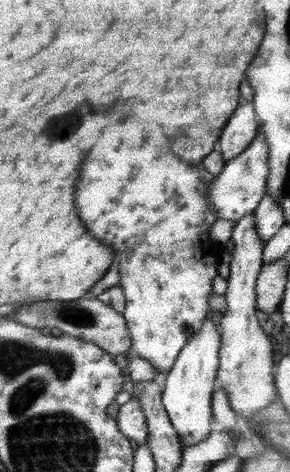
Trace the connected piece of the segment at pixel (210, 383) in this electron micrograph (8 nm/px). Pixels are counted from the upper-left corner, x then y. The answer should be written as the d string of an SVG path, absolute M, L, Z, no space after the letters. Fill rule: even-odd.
M209 318L204 319L199 331L182 347L174 366L166 374L166 385L162 391L162 404L184 446L196 444L210 432L212 418L212 391L216 382L219 365L219 347L221 336L219 329Z

